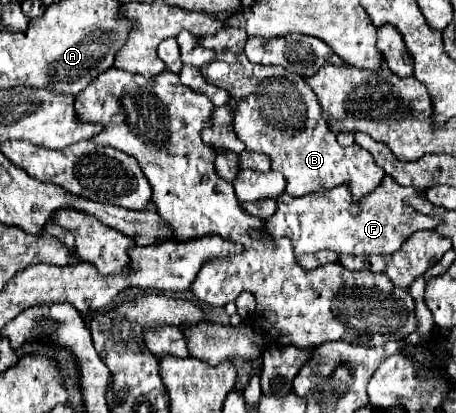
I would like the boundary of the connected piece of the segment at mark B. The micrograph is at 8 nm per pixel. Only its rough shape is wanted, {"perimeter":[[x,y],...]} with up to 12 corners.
{"perimeter":[[247,33],[201,39],[209,83],[239,101],[233,125],[265,153],[289,195],[385,171],[341,147],[305,77],[251,63]]}

